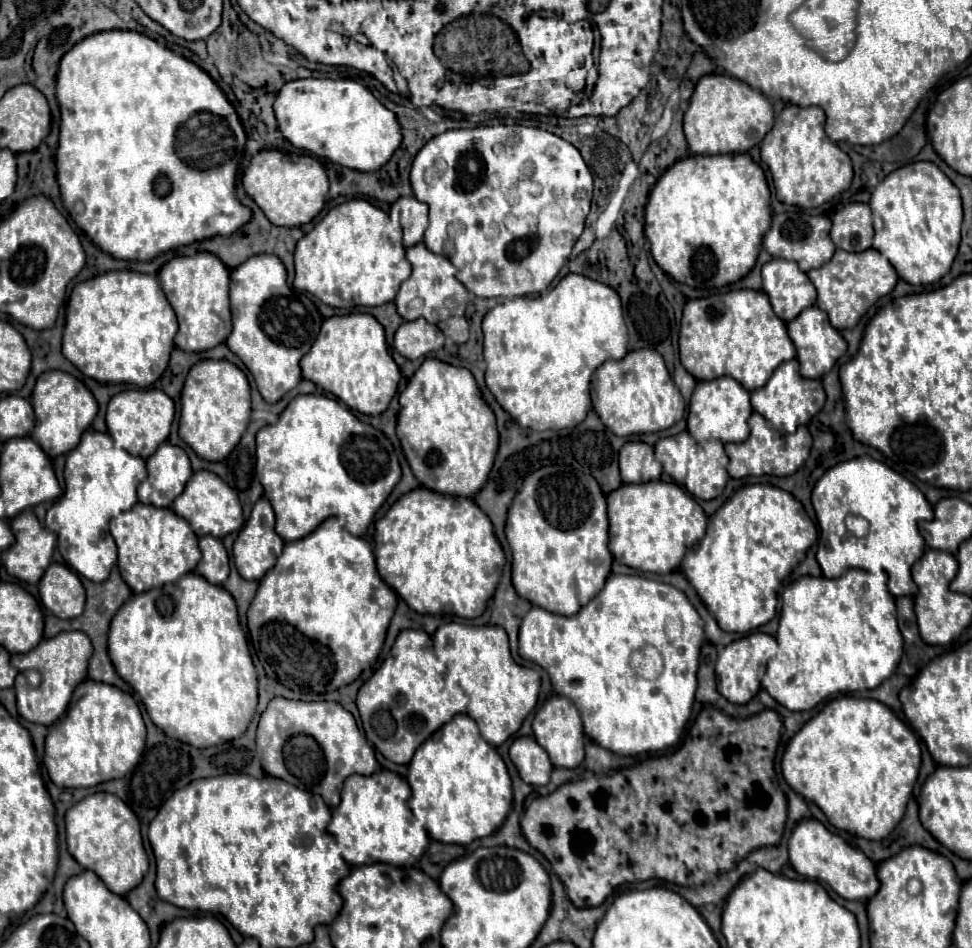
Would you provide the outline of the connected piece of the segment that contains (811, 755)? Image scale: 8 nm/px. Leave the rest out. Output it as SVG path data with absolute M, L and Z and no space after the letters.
M837 697L829 701L819 715L807 721L789 741L781 761L781 771L789 787L803 799L813 801L835 829L867 841L883 841L905 815L921 767L921 749L917 745L919 741L915 733L907 729L887 705L873 699Z

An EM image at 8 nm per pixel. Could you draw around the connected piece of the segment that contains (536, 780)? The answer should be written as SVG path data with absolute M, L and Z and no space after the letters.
M519 737L513 741L511 749L509 749L509 757L513 761L513 765L519 771L519 777L529 783L529 785L547 785L549 783L549 775L553 765L549 763L549 755L545 755L545 749L533 739L533 737Z

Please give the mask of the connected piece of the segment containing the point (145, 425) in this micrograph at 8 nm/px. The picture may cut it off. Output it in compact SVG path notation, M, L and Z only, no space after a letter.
M161 389L123 391L109 401L107 431L117 443L117 447L129 451L131 455L139 455L147 459L149 455L153 455L153 451L157 451L157 447L163 441L167 441L173 417L175 417L175 405Z

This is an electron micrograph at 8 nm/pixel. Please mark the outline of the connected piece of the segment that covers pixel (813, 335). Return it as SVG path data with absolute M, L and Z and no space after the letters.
M815 305L805 309L797 319L789 321L787 329L789 329L789 337L797 349L797 361L801 363L801 375L807 379L819 379L825 373L829 373L831 367L835 365L835 361L847 351L847 343L841 337L841 333L831 327L825 311L821 311Z

